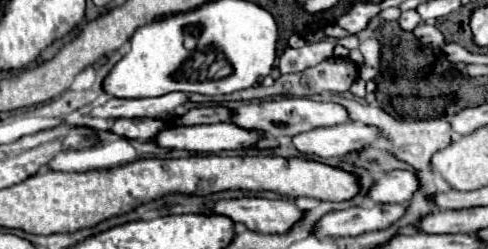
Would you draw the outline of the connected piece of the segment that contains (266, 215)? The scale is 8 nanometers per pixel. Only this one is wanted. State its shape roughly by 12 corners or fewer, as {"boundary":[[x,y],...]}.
{"boundary":[[258,197],[218,201],[258,233],[288,233],[302,219],[294,203]]}

